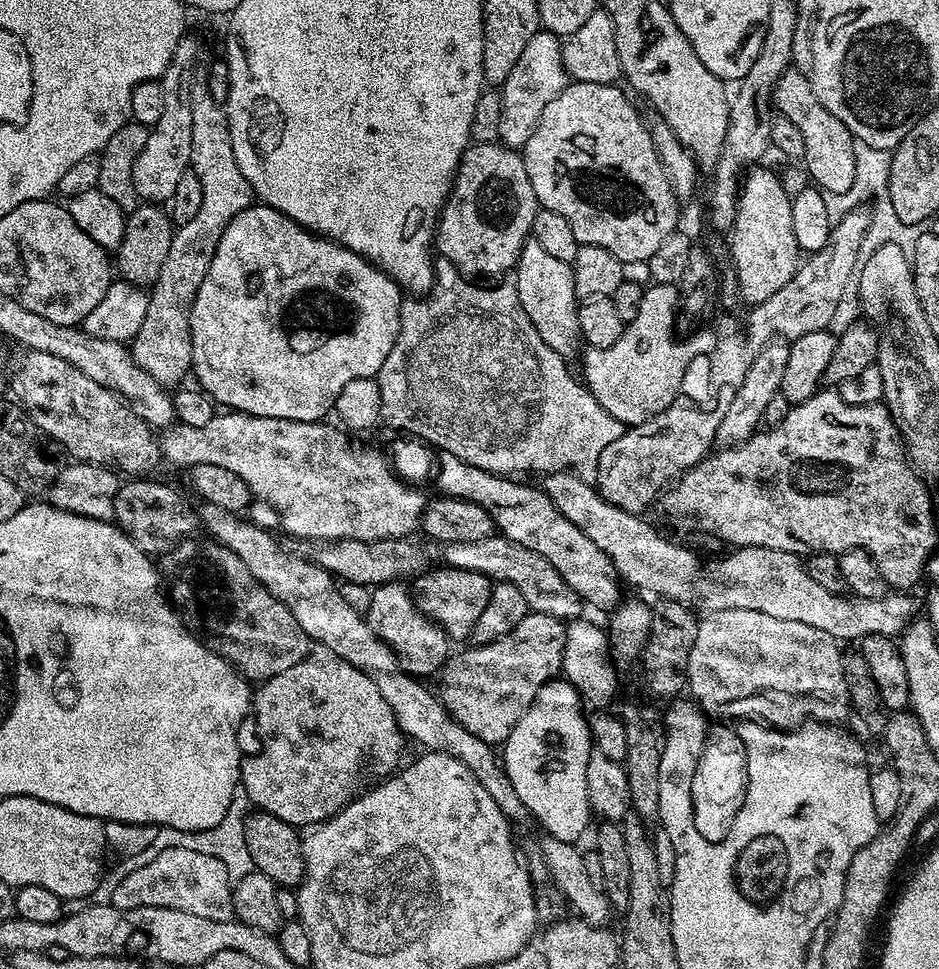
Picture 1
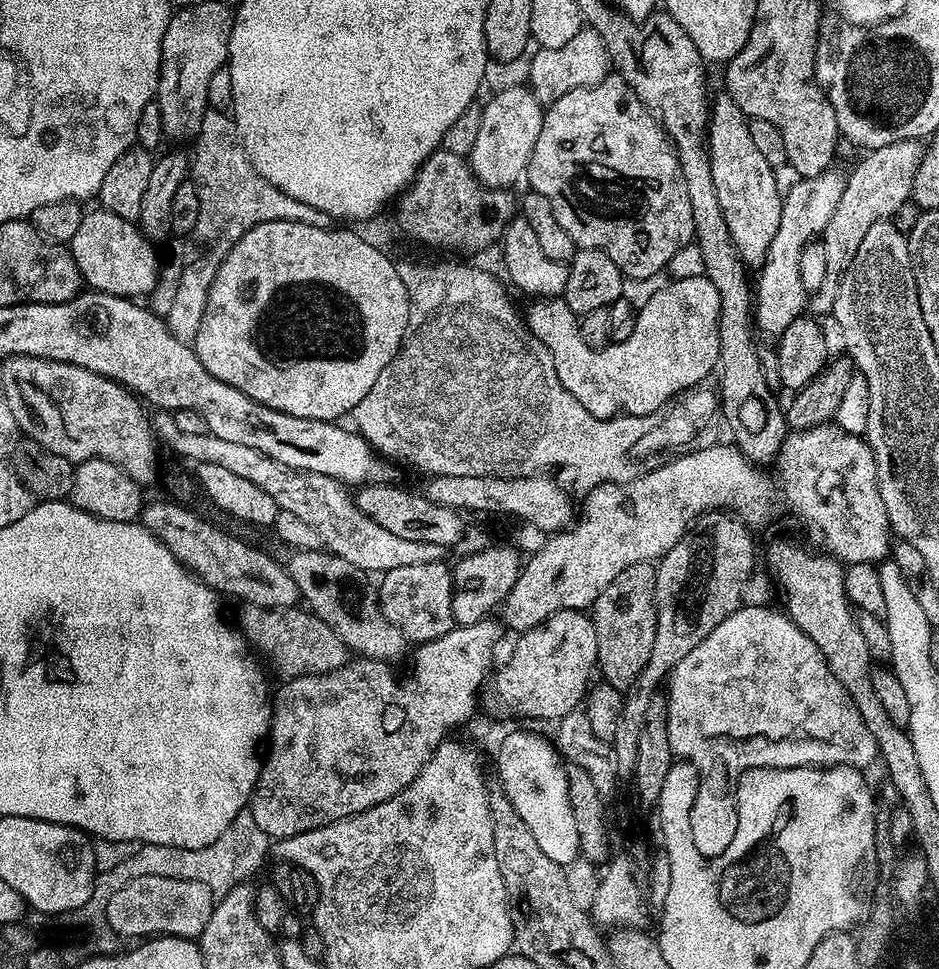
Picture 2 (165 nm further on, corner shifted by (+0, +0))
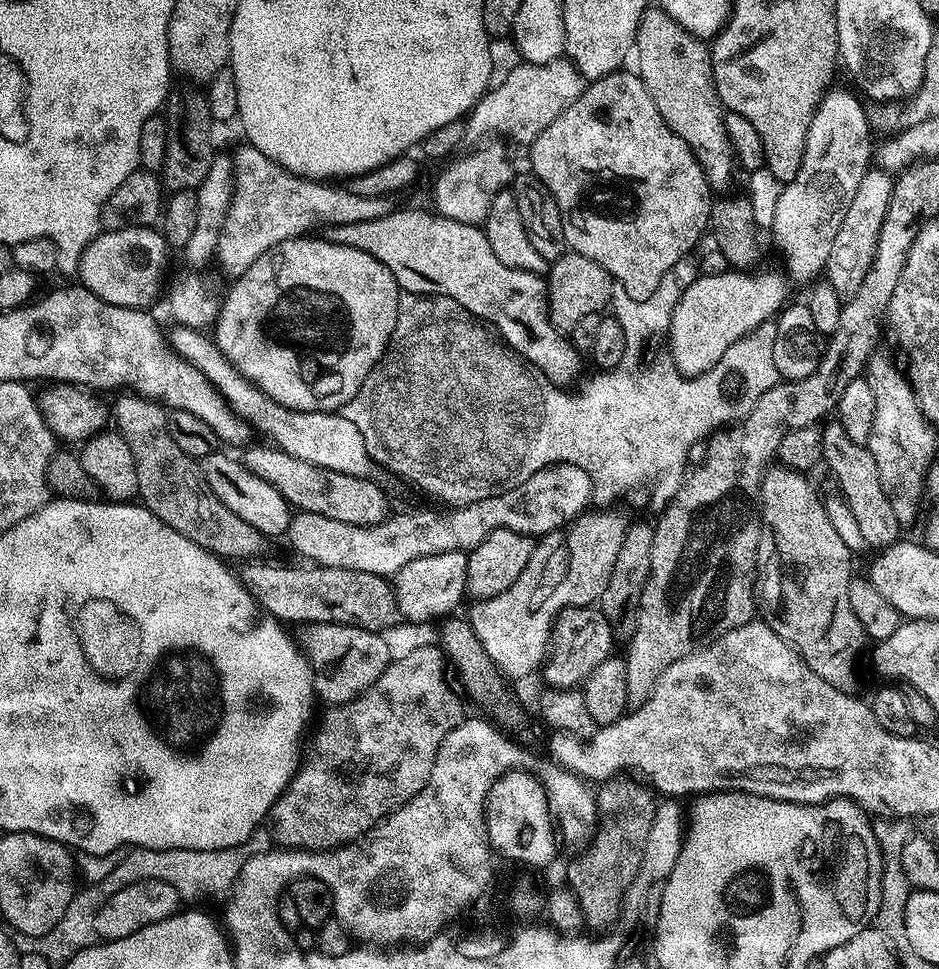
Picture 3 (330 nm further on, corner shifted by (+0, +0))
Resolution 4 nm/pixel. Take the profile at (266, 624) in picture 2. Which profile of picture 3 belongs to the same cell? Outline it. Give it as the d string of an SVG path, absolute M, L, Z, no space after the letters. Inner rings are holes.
M305 624L299 632L299 647L316 671L315 695L319 699L321 696L328 706L345 704L365 692L386 671L394 656L381 633L362 630L353 624Z

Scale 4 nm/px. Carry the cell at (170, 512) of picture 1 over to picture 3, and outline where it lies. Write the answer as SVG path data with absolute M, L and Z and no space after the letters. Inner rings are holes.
M244 562L239 565L238 577L240 583L243 584L249 594L256 600L257 604L268 612L274 619L281 622L287 622L289 625L296 624L295 626L303 626L305 624L353 624L362 630L370 630L371 632L383 633L384 628L392 628L396 624L396 620L401 619L400 611L396 605L396 593L393 585L389 583L385 577L378 574L366 574L362 570L342 570L341 568L321 568L319 566L304 566L308 568L279 568L276 564L256 564L260 562Z

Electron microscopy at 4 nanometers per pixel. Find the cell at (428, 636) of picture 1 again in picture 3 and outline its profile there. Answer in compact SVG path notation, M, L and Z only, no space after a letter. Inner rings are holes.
M447 552L446 554L430 554L426 558L414 558L414 562L406 562L402 570L394 577L396 605L401 617L406 621L413 620L416 624L424 624L427 620L439 621L451 617L460 599L466 593L466 562L468 552Z

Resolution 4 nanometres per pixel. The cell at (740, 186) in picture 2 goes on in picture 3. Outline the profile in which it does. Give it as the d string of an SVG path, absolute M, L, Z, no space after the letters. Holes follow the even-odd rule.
M650 6L640 19L634 45L635 71L646 86L658 114L690 146L696 160L702 166L708 187L713 190L724 188L732 180L734 155L724 125L725 107L720 103L714 82L714 63L709 45L698 36L691 36L670 14L658 6Z

